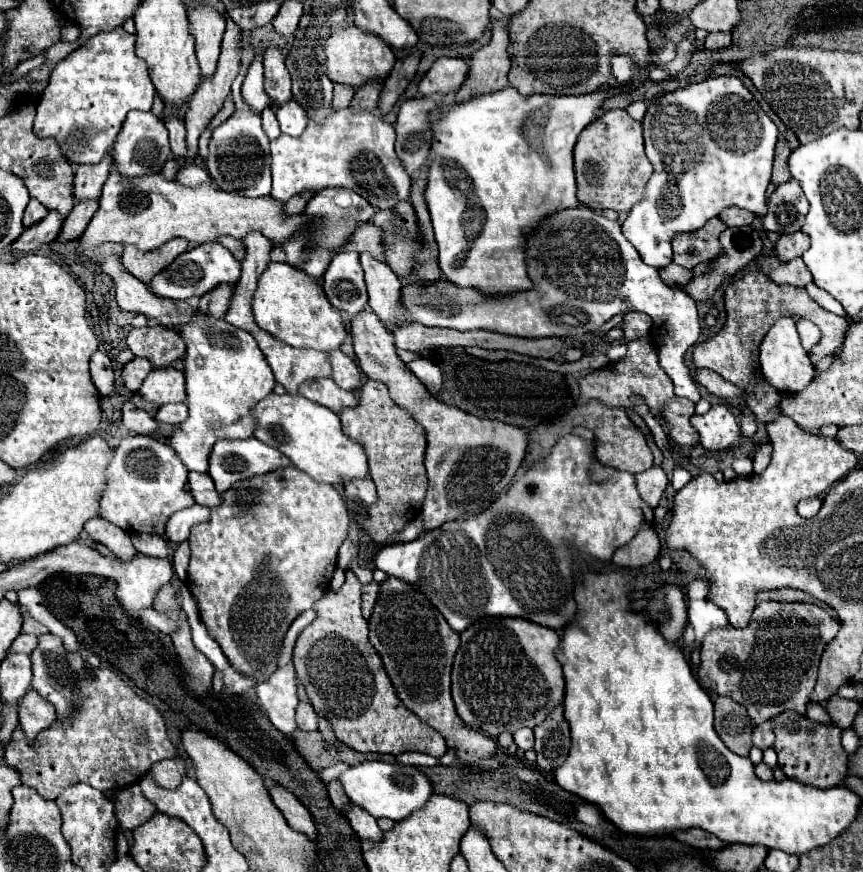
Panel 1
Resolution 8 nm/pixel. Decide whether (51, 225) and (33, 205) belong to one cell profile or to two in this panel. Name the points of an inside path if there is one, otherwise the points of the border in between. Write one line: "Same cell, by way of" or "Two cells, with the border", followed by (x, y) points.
Two cells, with the border (25, 227), (30, 227), (40, 222), (42, 218), (46, 217), (48, 210)

